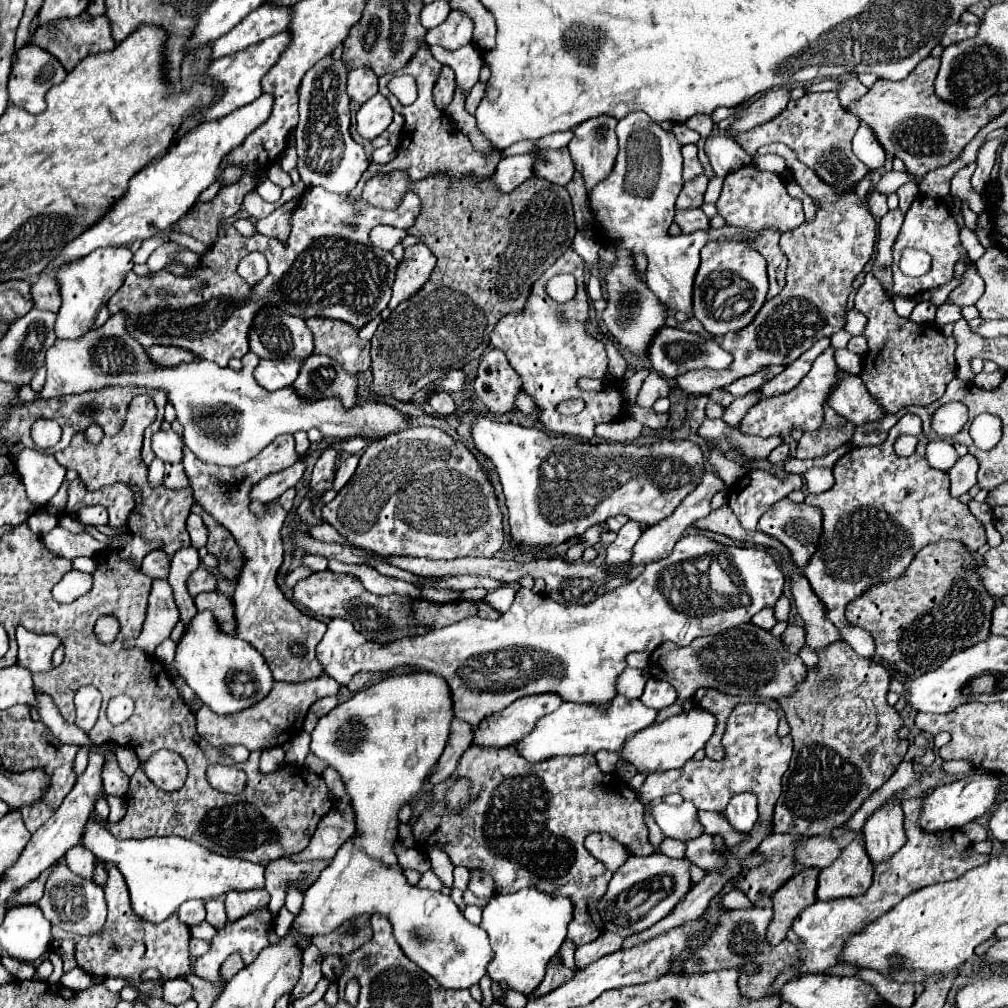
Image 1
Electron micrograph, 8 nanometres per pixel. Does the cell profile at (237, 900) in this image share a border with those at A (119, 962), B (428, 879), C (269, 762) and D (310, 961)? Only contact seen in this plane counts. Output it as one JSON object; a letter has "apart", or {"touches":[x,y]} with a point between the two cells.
{"A":"apart","B":"apart","C":"apart","D":"apart"}

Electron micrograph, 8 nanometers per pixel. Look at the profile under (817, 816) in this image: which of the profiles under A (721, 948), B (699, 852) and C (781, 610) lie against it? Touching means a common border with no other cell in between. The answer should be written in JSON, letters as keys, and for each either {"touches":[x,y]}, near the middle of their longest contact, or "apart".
{"A":"apart","B":"apart","C":"apart"}

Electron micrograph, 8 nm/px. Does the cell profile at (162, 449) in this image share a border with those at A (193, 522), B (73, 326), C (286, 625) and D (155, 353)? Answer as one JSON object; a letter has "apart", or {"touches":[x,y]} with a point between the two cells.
{"A":"apart","B":"apart","C":{"touches":[183,453]},"D":"apart"}

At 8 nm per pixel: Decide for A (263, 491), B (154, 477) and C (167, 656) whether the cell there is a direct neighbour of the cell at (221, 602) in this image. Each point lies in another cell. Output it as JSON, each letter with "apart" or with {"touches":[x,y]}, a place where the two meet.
{"A":"apart","B":"apart","C":"apart"}

